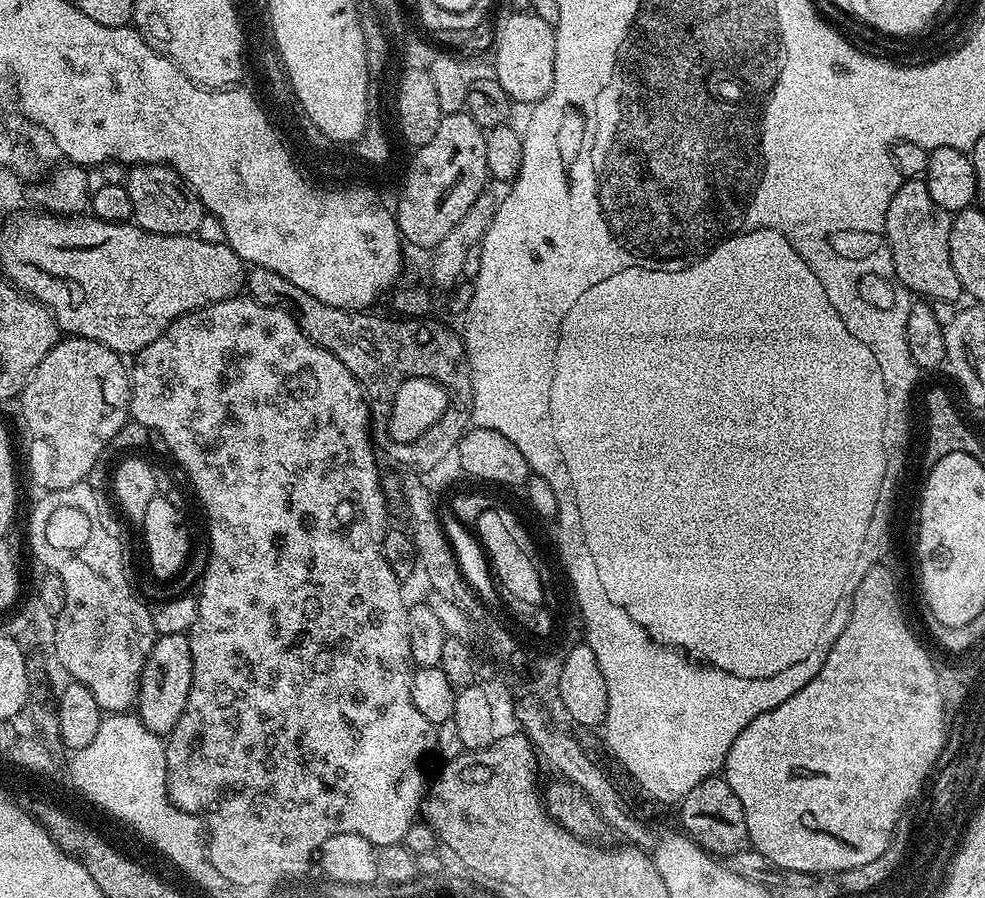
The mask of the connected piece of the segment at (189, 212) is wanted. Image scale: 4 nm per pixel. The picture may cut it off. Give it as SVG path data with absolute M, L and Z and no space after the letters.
M138 164L127 169L126 187L135 223L148 232L163 236L190 236L196 233L206 214L204 203L180 174L167 164Z

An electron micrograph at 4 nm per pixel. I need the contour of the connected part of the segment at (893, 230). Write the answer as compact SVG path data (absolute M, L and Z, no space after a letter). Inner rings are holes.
M920 178L905 179L894 198L890 198L884 234L888 237L896 277L909 293L929 301L946 299L956 302L962 296L958 274L954 274L954 262L950 262L952 218L953 213L947 212L938 206L938 202L934 202L934 198L930 198L928 185Z

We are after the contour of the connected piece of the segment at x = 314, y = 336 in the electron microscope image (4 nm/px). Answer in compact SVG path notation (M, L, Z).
M253 267L246 276L246 292L267 308L289 312L294 322L318 346L334 354L354 374L364 389L370 404L370 428L373 433L387 433L391 418L392 400L396 391L413 376L432 377L448 390L457 388L464 394L472 391L472 374L466 359L463 339L440 324L436 332L416 318L379 320L364 310L349 310L318 302L314 294L294 286L290 278L269 268Z

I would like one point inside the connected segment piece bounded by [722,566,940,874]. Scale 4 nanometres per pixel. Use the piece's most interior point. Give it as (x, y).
(823, 778)

